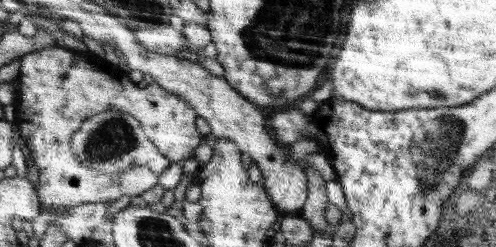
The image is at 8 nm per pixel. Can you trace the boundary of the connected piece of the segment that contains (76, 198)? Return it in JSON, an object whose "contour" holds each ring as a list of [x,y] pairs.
{"contour":[[[45,47],[19,59],[20,70],[18,73],[18,96],[16,102],[16,122],[22,138],[39,169],[39,186],[37,195],[45,208],[65,206],[75,207],[86,203],[112,203],[123,195],[136,196],[149,191],[158,185],[158,174],[153,173],[143,165],[134,165],[131,169],[109,175],[101,173],[92,167],[85,167],[71,151],[71,136],[79,129],[81,123],[97,113],[105,113],[109,109],[121,111],[131,115],[141,125],[143,136],[153,142],[153,145],[165,156],[177,161],[193,155],[194,149],[203,143],[203,135],[197,131],[197,115],[191,105],[185,103],[178,95],[170,93],[160,85],[150,81],[145,88],[139,88],[132,75],[125,73],[119,65],[109,63],[107,59],[92,54],[91,52],[74,52],[68,48]]]}

